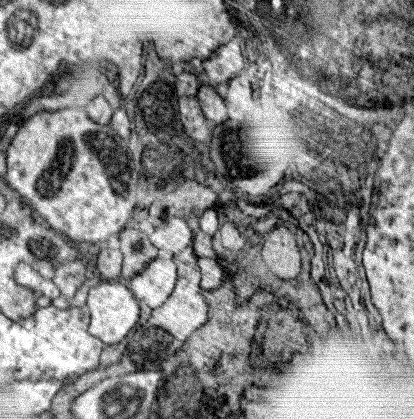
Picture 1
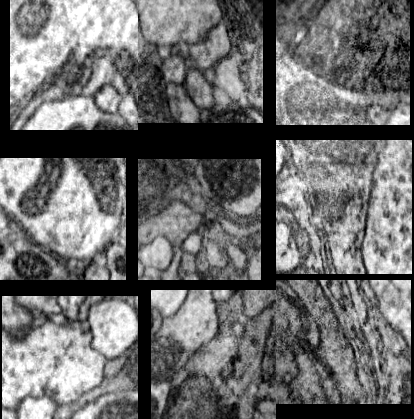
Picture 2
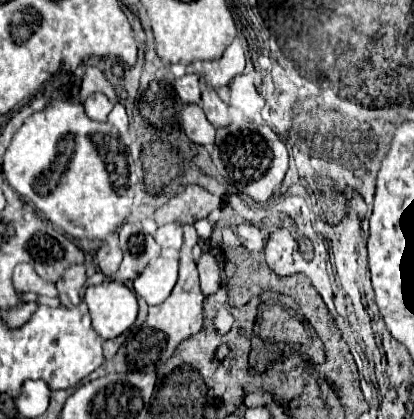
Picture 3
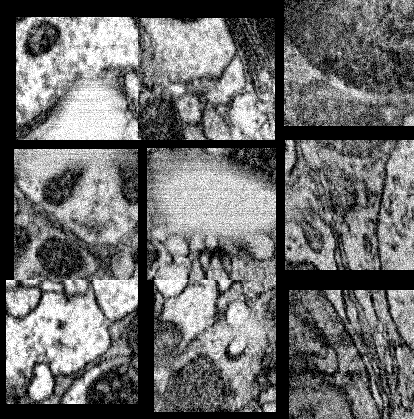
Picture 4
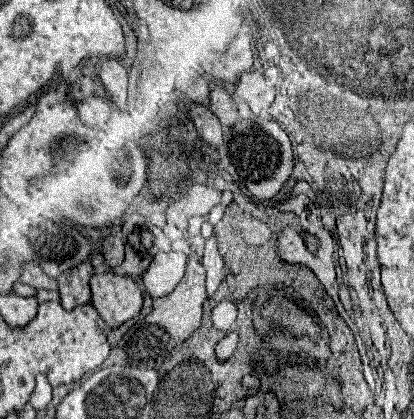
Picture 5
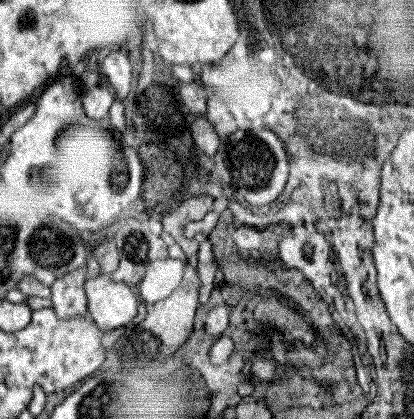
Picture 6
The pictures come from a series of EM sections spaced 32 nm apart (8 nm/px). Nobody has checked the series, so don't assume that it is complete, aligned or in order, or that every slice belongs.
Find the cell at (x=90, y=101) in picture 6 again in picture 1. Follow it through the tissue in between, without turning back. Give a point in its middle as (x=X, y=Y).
(x=98, y=110)

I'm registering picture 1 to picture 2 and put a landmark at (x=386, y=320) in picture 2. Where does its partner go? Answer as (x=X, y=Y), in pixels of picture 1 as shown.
(x=390, y=336)

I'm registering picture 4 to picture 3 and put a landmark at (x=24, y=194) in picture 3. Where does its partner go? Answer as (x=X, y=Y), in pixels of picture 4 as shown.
(x=38, y=203)

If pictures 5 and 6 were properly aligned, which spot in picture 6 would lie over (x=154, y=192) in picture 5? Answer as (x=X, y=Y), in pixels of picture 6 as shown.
(x=149, y=199)

